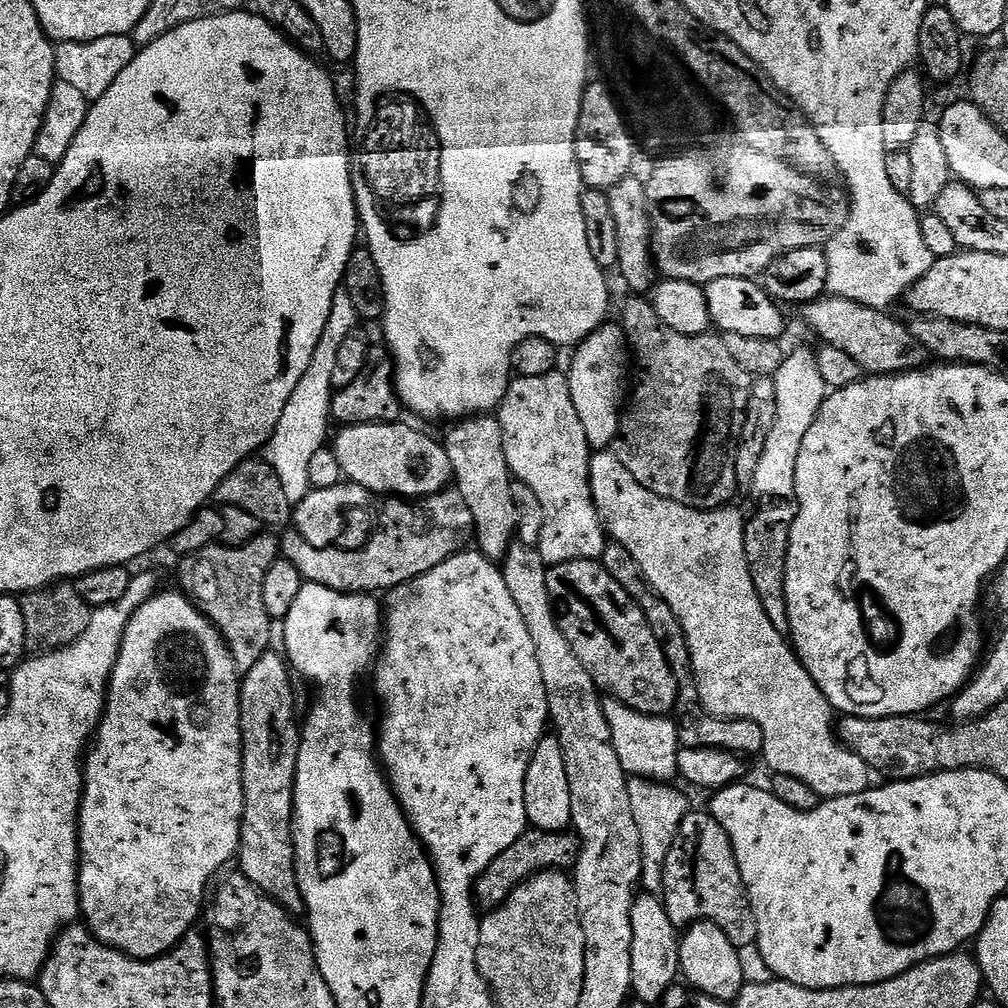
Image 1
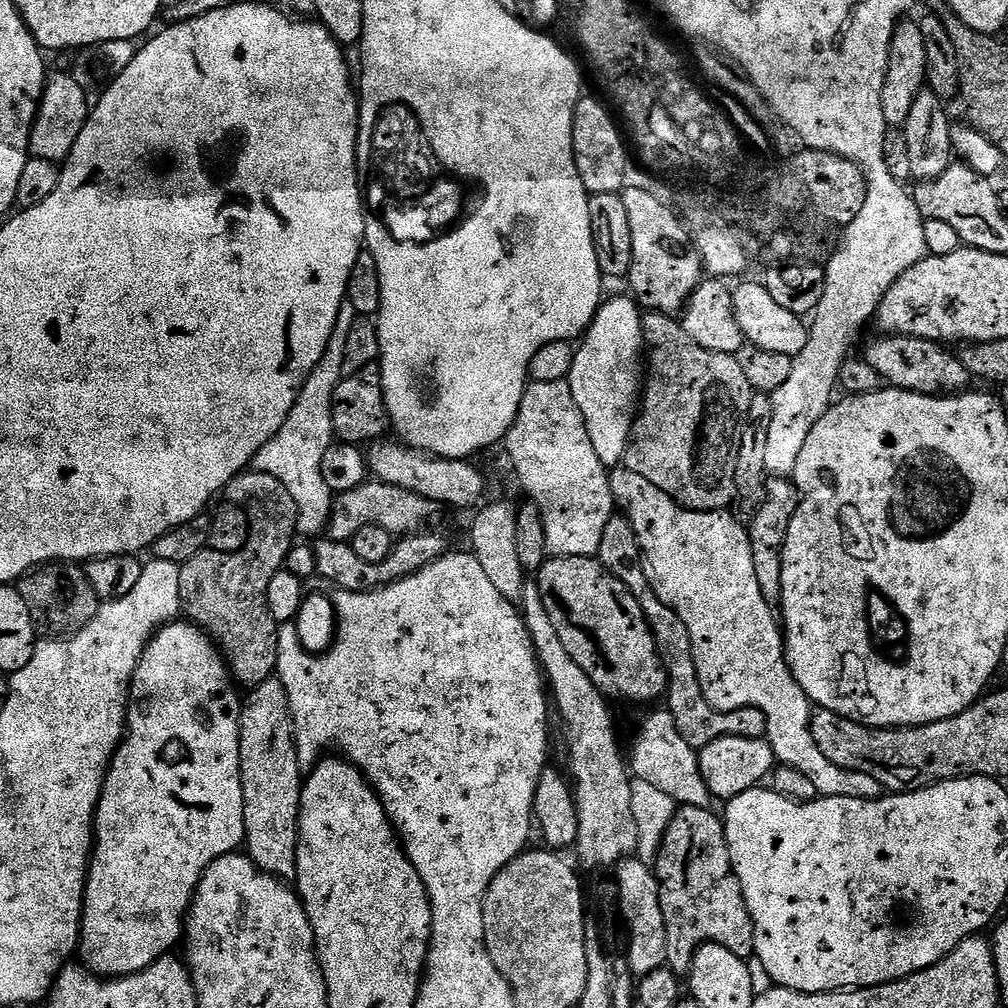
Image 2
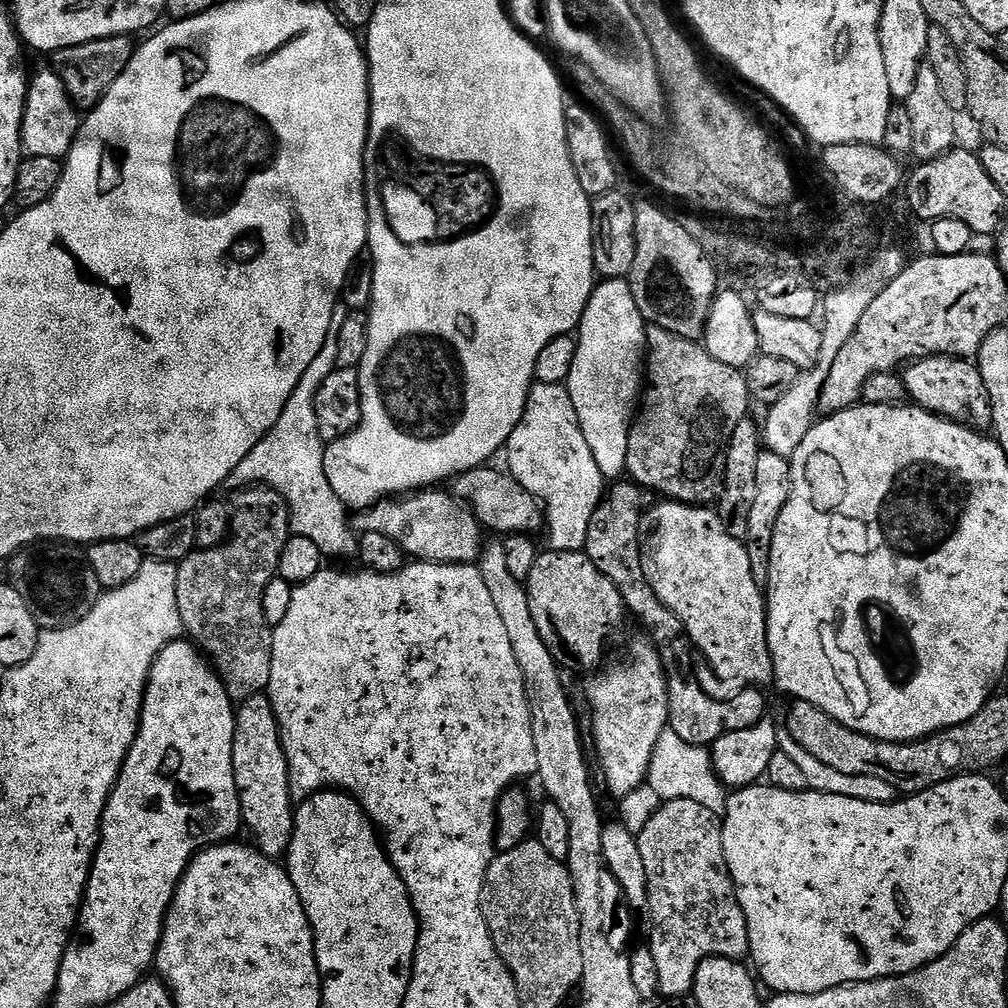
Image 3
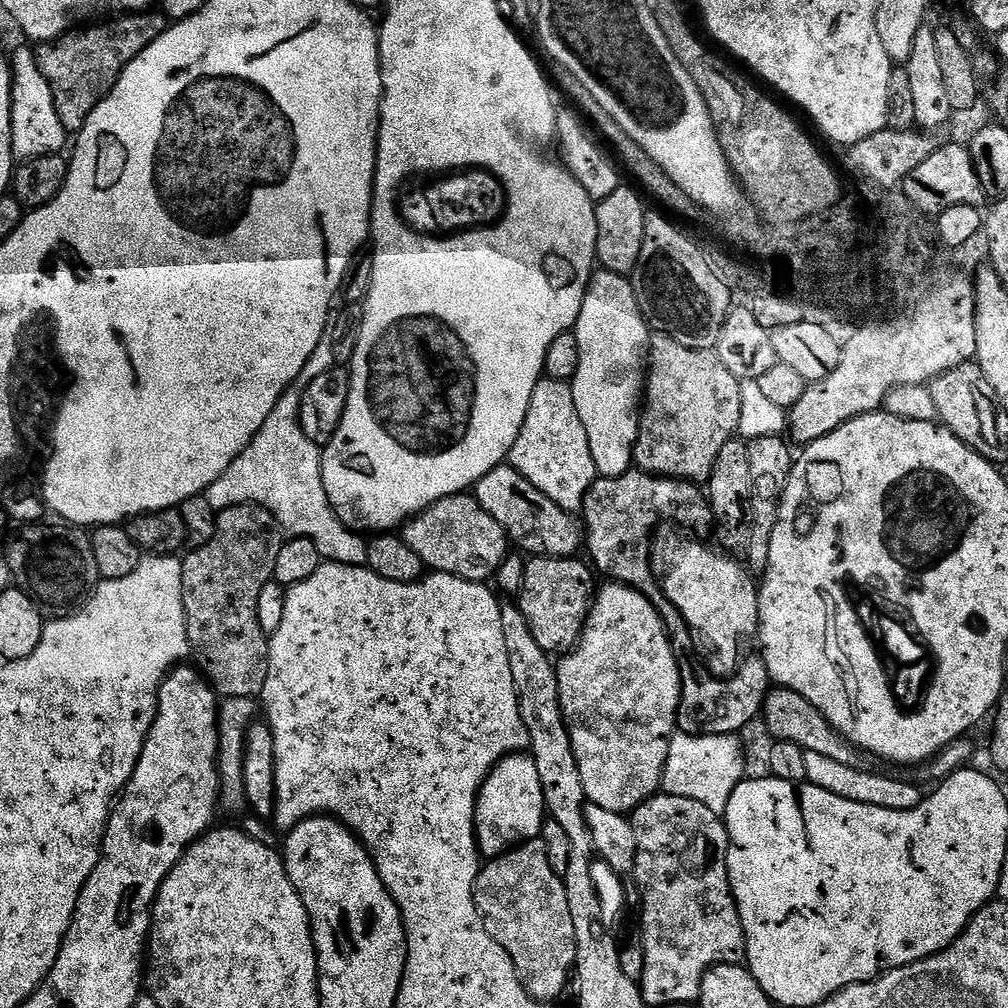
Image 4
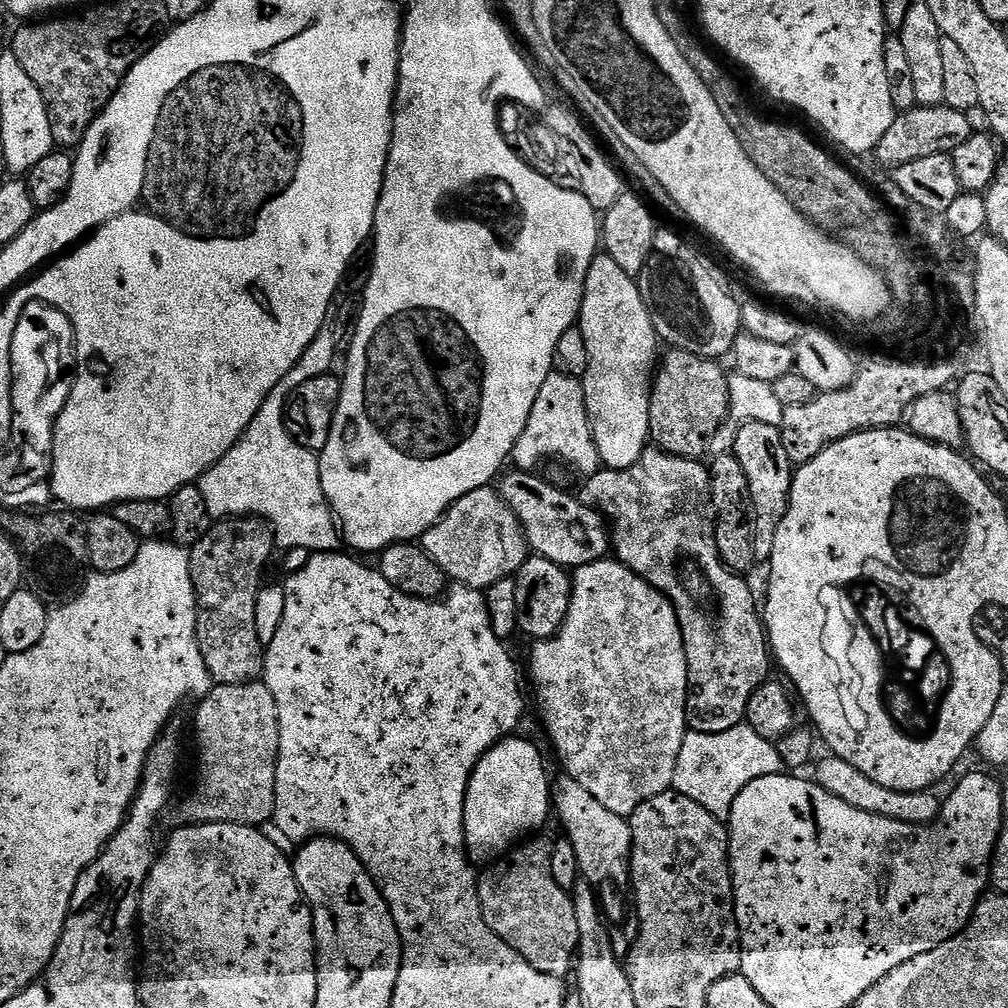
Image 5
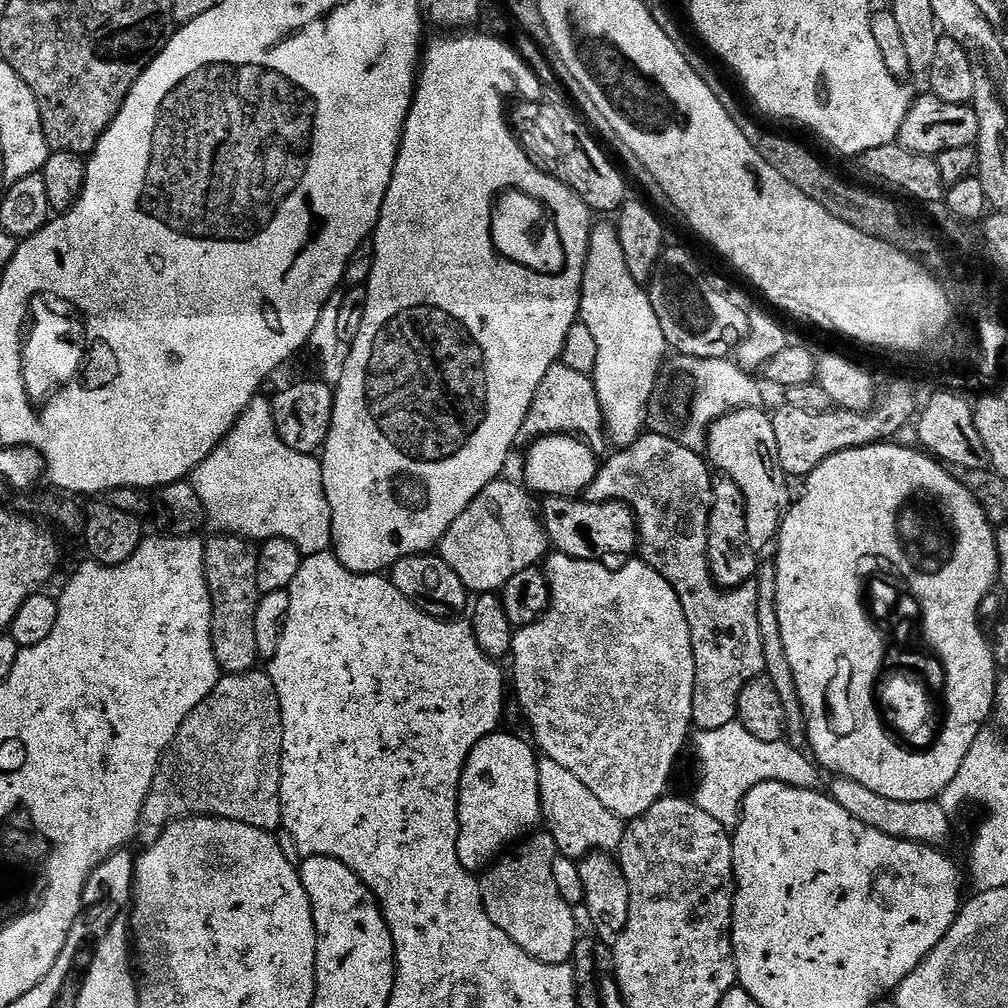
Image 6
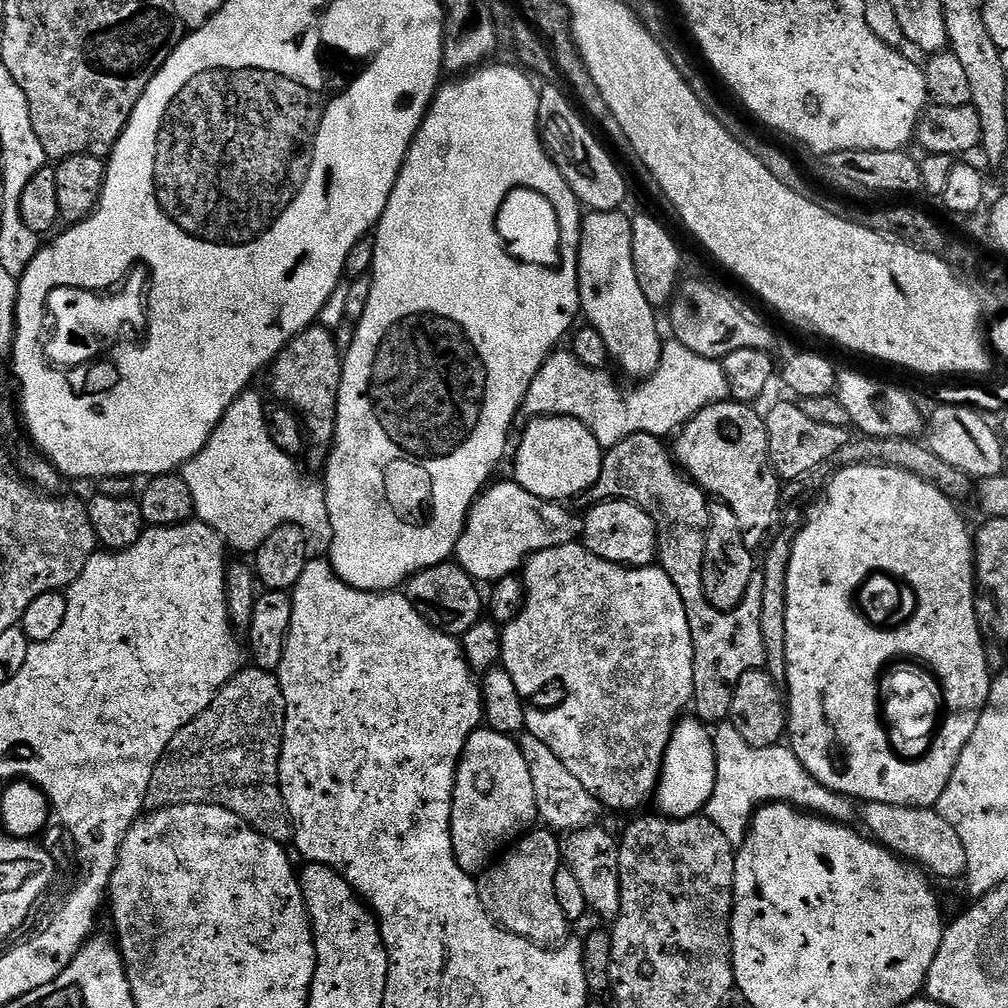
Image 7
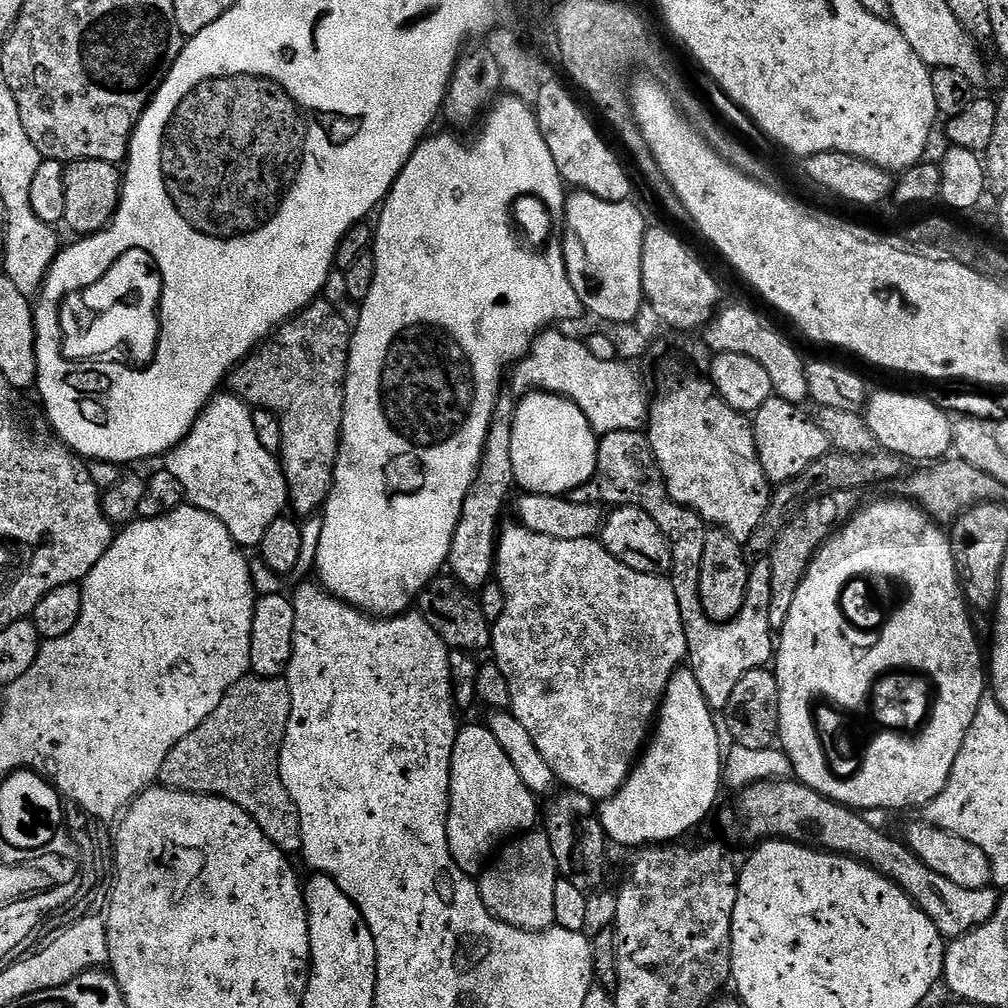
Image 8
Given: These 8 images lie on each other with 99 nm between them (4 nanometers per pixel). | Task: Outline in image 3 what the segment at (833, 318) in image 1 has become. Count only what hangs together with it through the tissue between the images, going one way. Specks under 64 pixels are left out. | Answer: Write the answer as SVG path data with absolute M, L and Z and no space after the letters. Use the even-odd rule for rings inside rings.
M923 356L920 360L911 361L903 369L902 379L904 391L915 407L924 408L936 416L944 416L957 422L965 419L965 408L968 411L966 420L971 427L984 430L991 425L990 398L986 394L980 369L971 359L955 356Z

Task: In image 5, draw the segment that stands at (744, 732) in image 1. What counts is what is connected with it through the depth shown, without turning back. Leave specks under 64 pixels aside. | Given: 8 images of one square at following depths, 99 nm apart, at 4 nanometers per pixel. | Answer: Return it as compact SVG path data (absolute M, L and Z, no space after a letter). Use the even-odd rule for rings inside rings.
M648 446L638 458L638 462L634 462L634 466L608 466L587 477L583 483L580 492L578 491L580 501L609 521L617 520L620 523L610 532L610 544L614 549L615 559L634 570L638 578L650 582L650 586L658 589L674 606L682 630L682 642L686 646L689 729L702 734L718 734L722 730L730 730L745 723L748 703L754 690L758 690L758 686L762 686L770 676L768 634L751 586L744 581L746 579L741 573L732 572L719 558L715 546L716 517L712 509L709 469L700 460L678 458L658 447ZM684 560L693 560L700 567L705 582L712 587L712 596L716 599L717 608L713 616L708 616L706 609L696 605L691 590L680 581L684 576L683 570L680 569Z

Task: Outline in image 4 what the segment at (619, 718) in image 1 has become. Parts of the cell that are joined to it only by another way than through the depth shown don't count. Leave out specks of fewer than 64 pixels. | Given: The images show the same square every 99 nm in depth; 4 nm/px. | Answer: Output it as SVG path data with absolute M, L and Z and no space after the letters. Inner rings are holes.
M685 732L673 735L664 767L663 791L669 796L694 798L694 802L702 802L706 810L714 810L723 814L730 802L730 794L746 778L744 772L744 748L740 745L741 737L735 736L691 736Z

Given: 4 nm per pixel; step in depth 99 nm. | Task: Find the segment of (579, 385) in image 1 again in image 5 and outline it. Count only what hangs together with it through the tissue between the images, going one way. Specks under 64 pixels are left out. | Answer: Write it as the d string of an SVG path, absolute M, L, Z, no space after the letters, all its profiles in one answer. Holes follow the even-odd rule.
M598 254L592 260L590 270L586 274L584 301L578 309L578 327L582 338L586 338L586 354L588 369L582 377L586 406L594 410L594 431L597 441L608 440L608 448L612 451L611 467L625 468L634 466L644 453L650 437L650 398L652 397L652 382L658 368L656 344L658 337L650 322L650 314L646 310L646 302L640 293L639 283L619 268L618 262L607 254Z

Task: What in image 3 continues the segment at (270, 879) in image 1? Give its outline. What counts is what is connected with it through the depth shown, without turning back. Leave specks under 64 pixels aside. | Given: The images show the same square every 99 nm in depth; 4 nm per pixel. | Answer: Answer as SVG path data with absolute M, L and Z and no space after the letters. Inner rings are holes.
M267 695L252 696L236 708L234 782L238 786L240 819L252 835L256 851L273 858L287 857L296 821L294 793L278 718Z

